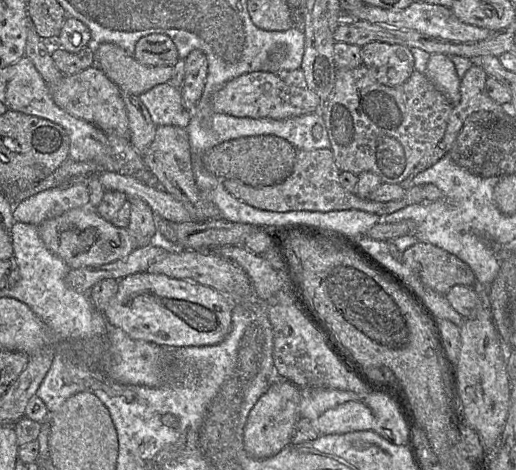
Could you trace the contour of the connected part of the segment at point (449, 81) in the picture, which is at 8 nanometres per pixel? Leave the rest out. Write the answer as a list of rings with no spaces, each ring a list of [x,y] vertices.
[[[430,54],[425,75],[452,105],[459,102],[461,80],[450,56]]]

